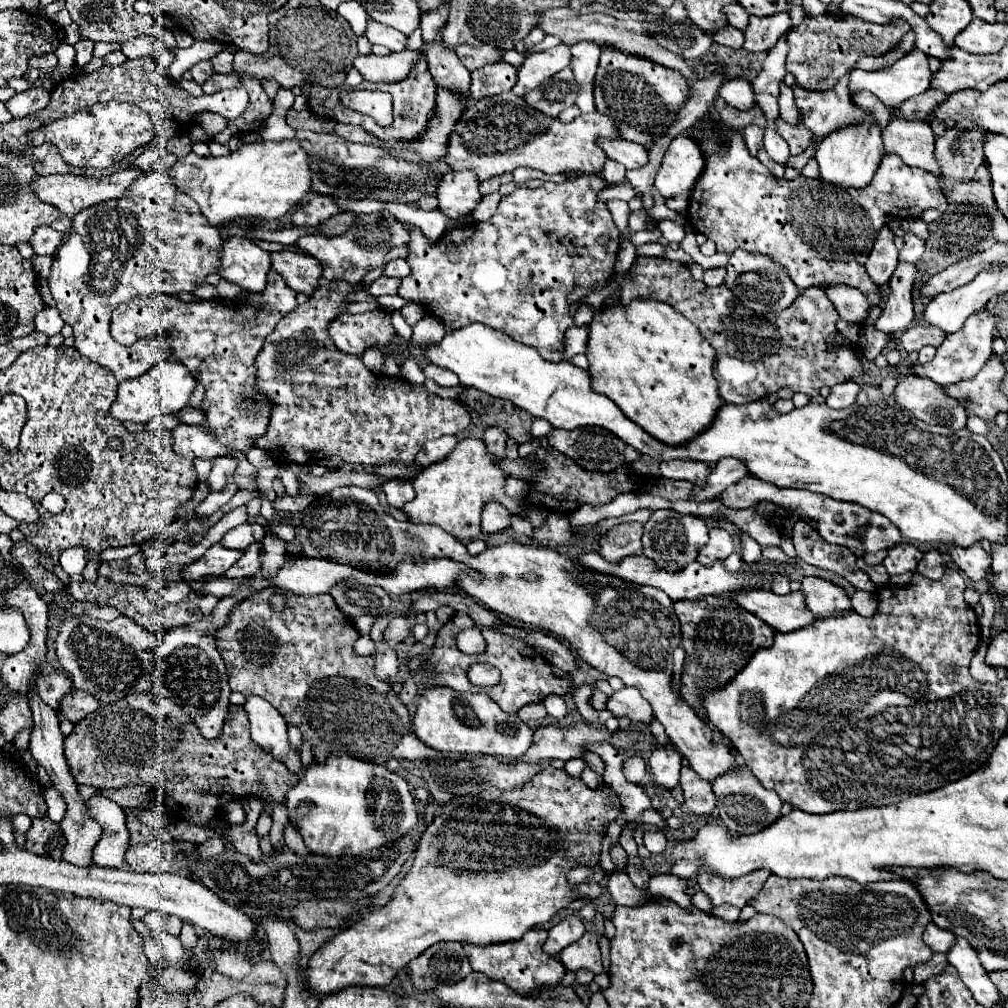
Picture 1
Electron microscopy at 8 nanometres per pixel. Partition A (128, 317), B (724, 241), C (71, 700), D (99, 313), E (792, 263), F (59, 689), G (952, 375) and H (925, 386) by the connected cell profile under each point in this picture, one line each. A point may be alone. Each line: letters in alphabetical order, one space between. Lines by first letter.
A
B E
C
D
F
G
H

